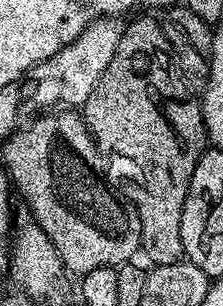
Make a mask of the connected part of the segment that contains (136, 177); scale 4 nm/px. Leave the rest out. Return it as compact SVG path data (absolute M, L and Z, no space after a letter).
M136 20L128 29L124 28L120 33L120 41L117 49L114 50L114 56L106 70L102 71L102 76L98 78L97 85L91 90L89 97L86 98L82 107L84 124L89 132L92 133L93 140L96 141L97 149L101 153L108 155L108 172L106 171L106 180L109 185L116 186L120 183L124 187L126 195L132 199L131 207L134 209L134 215L140 219L140 243L142 245L143 255L148 255L152 259L153 265L178 263L184 256L184 247L182 246L182 206L186 202L186 194L190 190L190 178L198 166L201 156L206 151L206 133L204 131L204 113L199 99L190 91L187 84L180 78L180 73L174 67L174 60L169 55L170 49L168 40L164 37L163 27L152 20Z

